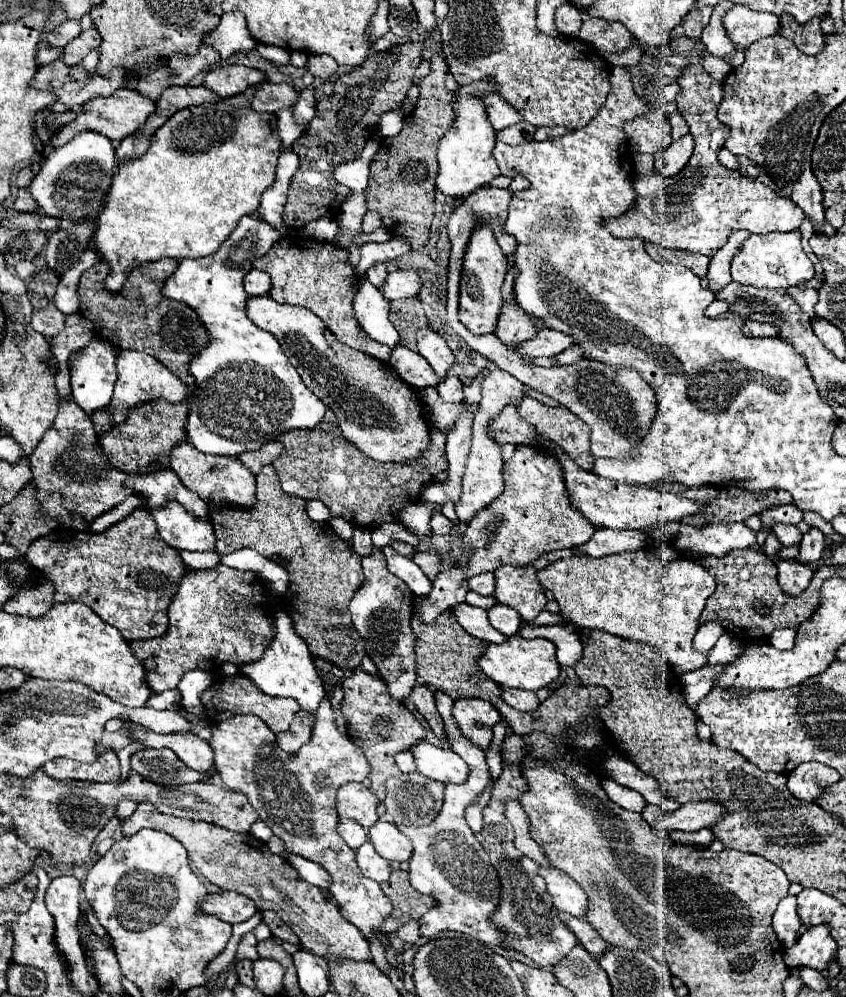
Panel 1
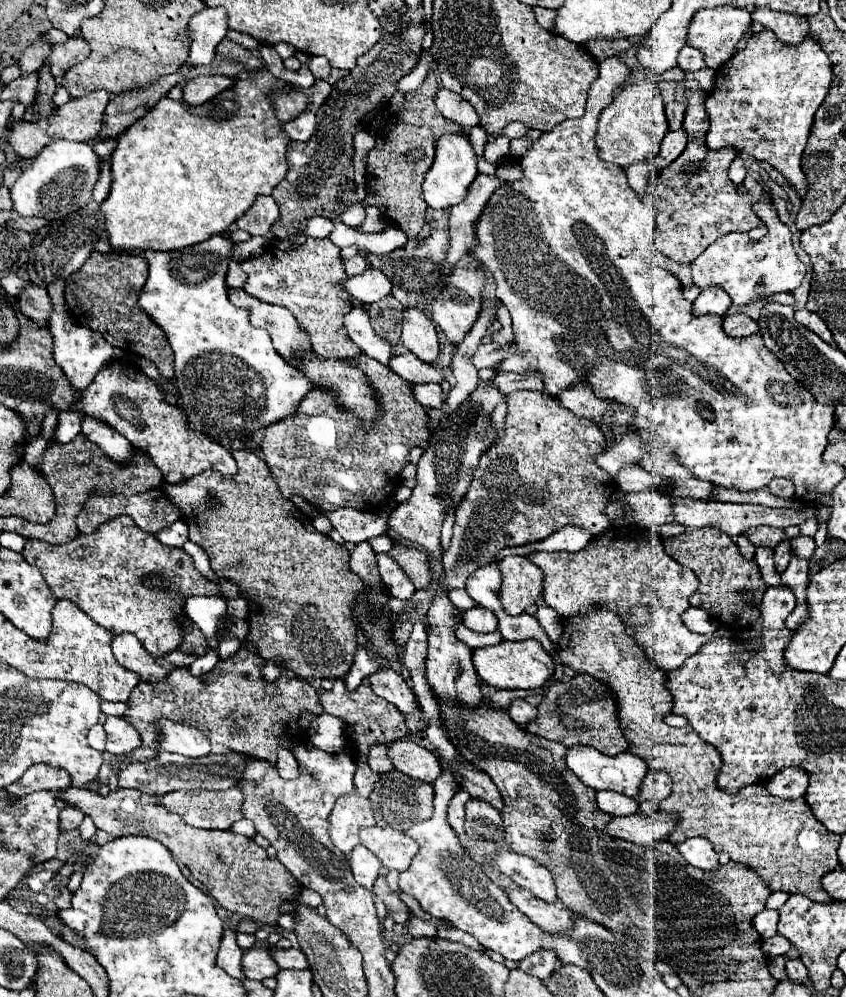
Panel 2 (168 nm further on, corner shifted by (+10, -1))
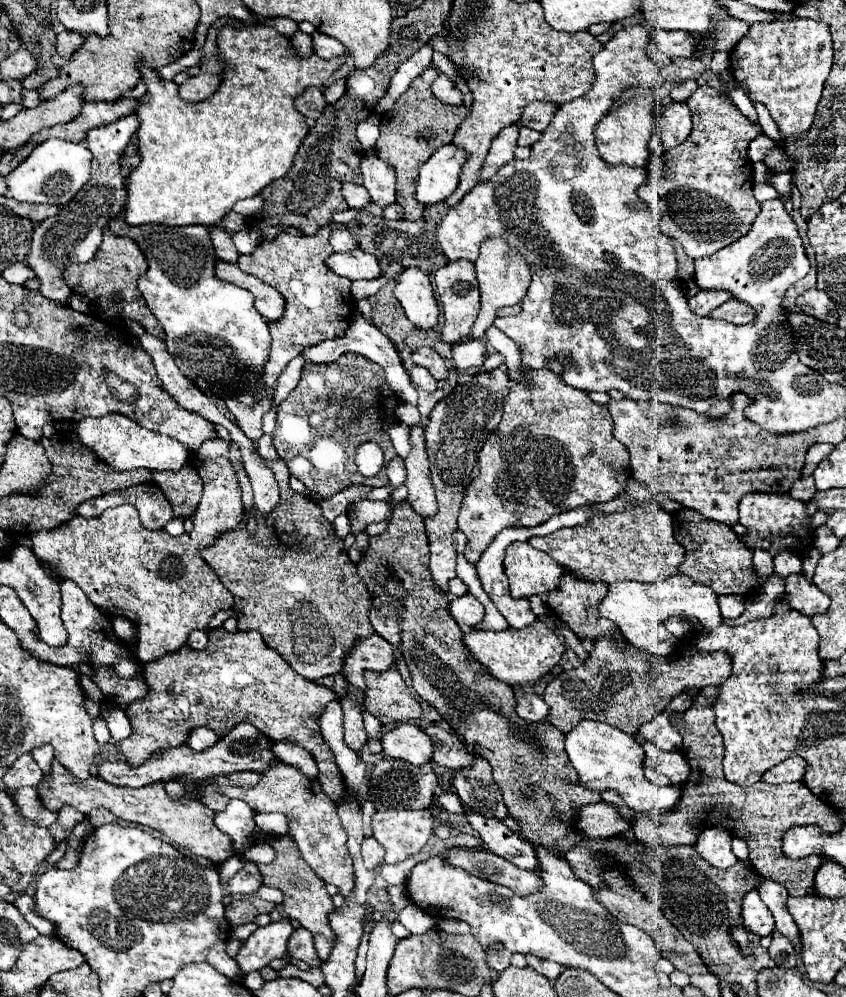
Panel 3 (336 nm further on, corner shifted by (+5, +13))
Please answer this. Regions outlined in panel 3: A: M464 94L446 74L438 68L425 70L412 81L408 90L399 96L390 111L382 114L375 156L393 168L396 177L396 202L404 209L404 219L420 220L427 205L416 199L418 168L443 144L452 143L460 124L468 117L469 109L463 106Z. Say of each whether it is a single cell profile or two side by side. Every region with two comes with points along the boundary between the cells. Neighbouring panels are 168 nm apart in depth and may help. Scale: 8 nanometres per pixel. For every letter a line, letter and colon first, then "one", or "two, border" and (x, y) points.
A: two, border (439, 72), (432, 81), (431, 91), (443, 103), (462, 106)

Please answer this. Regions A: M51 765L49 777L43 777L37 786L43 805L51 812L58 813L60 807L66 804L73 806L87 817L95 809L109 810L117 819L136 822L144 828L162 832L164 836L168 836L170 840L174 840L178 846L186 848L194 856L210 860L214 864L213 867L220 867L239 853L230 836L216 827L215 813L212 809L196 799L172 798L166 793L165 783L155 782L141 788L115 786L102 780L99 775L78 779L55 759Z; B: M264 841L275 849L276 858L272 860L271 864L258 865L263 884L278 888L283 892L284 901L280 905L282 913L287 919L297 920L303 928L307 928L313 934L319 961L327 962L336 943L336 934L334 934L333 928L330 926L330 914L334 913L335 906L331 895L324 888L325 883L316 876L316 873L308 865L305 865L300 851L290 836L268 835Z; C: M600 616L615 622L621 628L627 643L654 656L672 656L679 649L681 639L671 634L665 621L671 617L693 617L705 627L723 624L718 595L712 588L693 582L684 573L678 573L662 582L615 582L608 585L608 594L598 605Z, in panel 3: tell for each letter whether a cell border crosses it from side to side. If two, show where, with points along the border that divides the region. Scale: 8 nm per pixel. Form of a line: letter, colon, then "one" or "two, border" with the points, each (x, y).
A: one
B: one
C: one

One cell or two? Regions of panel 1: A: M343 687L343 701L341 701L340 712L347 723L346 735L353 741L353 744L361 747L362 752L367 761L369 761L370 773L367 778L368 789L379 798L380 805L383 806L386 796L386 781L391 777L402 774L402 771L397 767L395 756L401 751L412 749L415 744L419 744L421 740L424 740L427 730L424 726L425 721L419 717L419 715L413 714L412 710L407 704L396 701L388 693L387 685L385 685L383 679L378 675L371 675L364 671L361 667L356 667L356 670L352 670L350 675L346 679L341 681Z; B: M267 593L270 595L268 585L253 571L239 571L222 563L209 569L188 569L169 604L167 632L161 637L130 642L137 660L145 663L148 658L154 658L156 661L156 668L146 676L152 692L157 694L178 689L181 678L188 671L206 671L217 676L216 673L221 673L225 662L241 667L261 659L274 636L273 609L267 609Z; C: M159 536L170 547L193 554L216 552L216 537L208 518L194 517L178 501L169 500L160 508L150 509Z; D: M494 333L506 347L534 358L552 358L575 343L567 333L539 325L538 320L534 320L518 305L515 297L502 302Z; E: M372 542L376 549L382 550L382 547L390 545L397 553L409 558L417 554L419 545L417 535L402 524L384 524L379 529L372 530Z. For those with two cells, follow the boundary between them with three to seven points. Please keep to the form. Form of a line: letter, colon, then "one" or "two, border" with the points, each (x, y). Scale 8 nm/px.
A: one
B: one
C: one
D: two, border (539, 325), (533, 338), (527, 340), (519, 350)
E: two, border (390, 544), (393, 540), (400, 540), (416, 546)

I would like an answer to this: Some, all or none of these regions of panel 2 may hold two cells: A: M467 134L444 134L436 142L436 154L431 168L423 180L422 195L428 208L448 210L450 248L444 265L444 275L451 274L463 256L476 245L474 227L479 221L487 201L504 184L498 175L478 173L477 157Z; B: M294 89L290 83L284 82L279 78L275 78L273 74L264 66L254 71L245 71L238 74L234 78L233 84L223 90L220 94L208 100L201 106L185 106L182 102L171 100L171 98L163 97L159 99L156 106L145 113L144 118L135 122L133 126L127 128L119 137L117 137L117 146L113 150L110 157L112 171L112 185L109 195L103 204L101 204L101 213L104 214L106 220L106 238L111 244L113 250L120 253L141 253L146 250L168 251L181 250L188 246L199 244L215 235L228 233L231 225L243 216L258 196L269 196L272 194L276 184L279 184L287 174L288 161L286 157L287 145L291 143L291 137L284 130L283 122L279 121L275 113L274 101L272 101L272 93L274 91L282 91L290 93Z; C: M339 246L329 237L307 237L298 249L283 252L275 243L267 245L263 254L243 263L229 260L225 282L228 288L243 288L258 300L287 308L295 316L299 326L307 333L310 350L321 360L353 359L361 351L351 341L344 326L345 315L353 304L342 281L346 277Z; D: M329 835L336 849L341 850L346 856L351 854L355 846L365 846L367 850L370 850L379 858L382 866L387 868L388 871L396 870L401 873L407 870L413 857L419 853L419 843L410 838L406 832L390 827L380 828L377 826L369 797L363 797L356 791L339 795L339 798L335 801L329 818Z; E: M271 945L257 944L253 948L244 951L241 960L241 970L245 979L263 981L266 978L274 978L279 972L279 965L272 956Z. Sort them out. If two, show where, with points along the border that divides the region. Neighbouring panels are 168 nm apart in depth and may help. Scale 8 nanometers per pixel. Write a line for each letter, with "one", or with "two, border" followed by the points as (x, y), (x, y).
A: two, border (478, 173), (468, 186), (463, 199), (447, 209)
B: one
C: two, border (241, 263), (240, 267), (246, 275), (243, 286)
D: two, border (375, 825), (364, 827), (358, 833), (360, 844)
E: one

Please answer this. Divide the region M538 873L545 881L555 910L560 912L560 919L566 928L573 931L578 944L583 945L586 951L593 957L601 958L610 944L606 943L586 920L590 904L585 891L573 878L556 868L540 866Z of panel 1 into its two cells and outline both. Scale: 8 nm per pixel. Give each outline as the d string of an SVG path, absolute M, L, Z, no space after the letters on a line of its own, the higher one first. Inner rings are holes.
M540 866L538 873L546 883L547 892L553 898L555 910L571 917L586 920L589 914L589 899L573 878L556 868Z
M560 913L560 919L563 920L566 928L571 929L574 936L577 936L578 944L583 945L593 957L601 958L602 954L606 953L610 944L606 943L597 931L594 931L593 926L587 920L571 917L566 913Z

